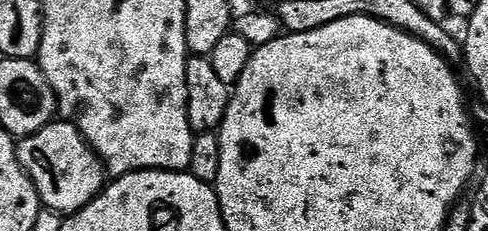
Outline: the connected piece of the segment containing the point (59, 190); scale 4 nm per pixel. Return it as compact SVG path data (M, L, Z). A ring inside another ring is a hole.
M57 119L34 135L19 138L16 154L38 191L41 206L54 213L71 215L82 211L106 184L104 163L92 150L75 120Z

